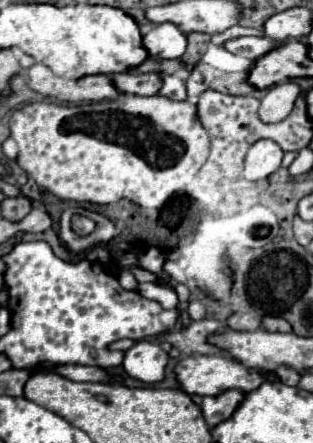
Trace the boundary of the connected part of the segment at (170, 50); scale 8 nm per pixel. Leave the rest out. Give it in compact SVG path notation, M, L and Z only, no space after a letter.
M162 23L142 35L150 59L180 59L186 51L186 35L174 23Z

